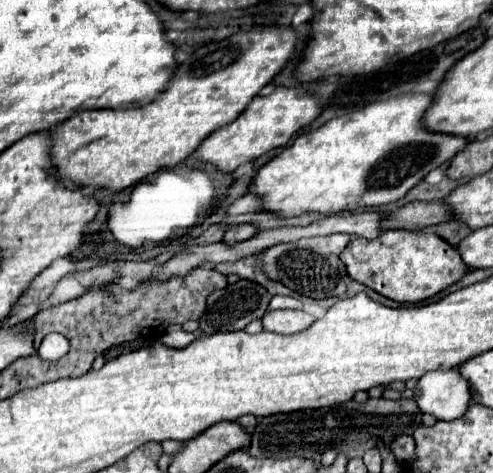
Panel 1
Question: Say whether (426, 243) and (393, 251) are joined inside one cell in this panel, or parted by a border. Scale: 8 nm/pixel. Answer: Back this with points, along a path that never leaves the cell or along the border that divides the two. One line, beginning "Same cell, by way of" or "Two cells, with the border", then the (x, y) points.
Same cell, by way of (399, 246)

